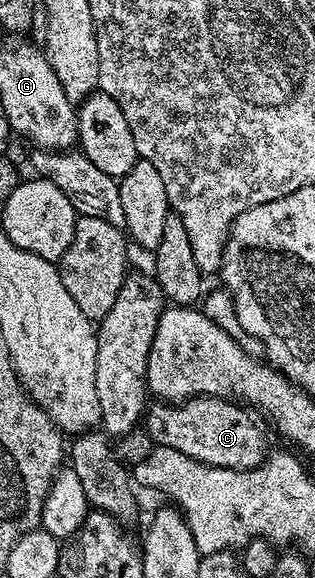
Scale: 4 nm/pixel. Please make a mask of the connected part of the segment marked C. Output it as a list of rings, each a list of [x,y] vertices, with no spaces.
[[[200,395],[197,399],[185,399],[179,405],[165,405],[160,401],[153,404],[147,408],[142,426],[155,446],[181,451],[194,461],[211,467],[236,471],[248,471],[264,462],[264,435],[256,428],[255,421],[239,407],[239,402],[218,399],[215,395]]]

